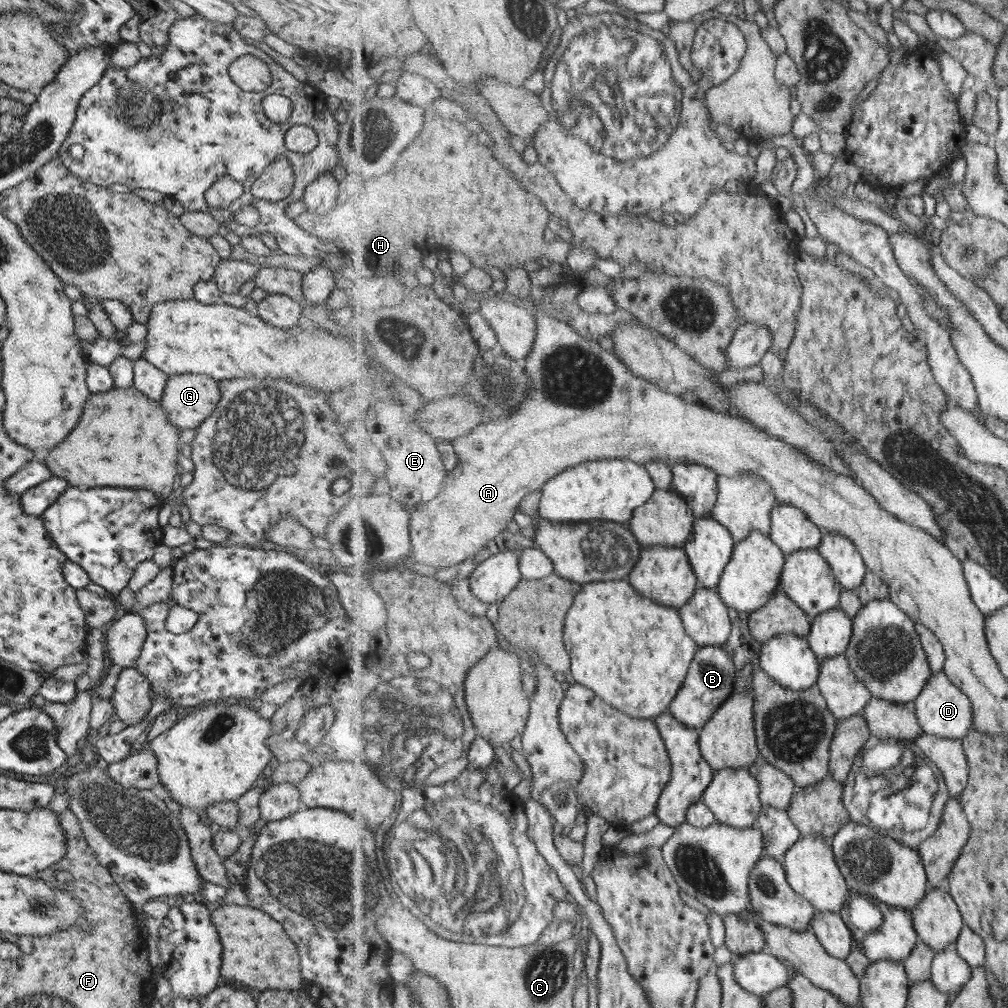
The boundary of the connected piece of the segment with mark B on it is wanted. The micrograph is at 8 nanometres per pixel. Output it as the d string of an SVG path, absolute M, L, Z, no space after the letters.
M713 646L700 647L692 664L693 668L690 668L689 676L684 680L683 687L677 693L669 710L683 724L701 730L735 692L733 684L735 684L737 666L731 660L728 650Z

